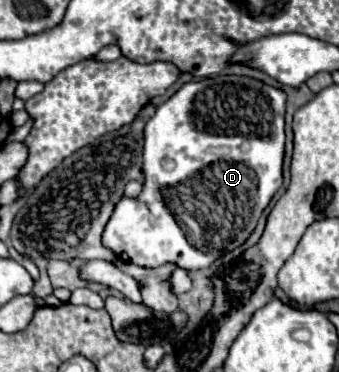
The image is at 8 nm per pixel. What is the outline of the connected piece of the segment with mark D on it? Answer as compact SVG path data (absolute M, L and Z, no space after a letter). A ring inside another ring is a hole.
M218 75L202 81L190 81L182 85L166 103L156 109L156 115L144 127L144 151L142 151L142 173L144 185L142 193L136 199L120 199L114 207L110 221L102 233L102 245L114 251L114 255L126 263L134 263L140 267L160 267L164 263L174 263L186 271L200 271L208 269L218 257L234 251L240 247L256 229L262 211L268 207L274 193L282 187L282 163L284 163L284 105L286 95L280 89L274 89L262 81L240 77L240 75Z

